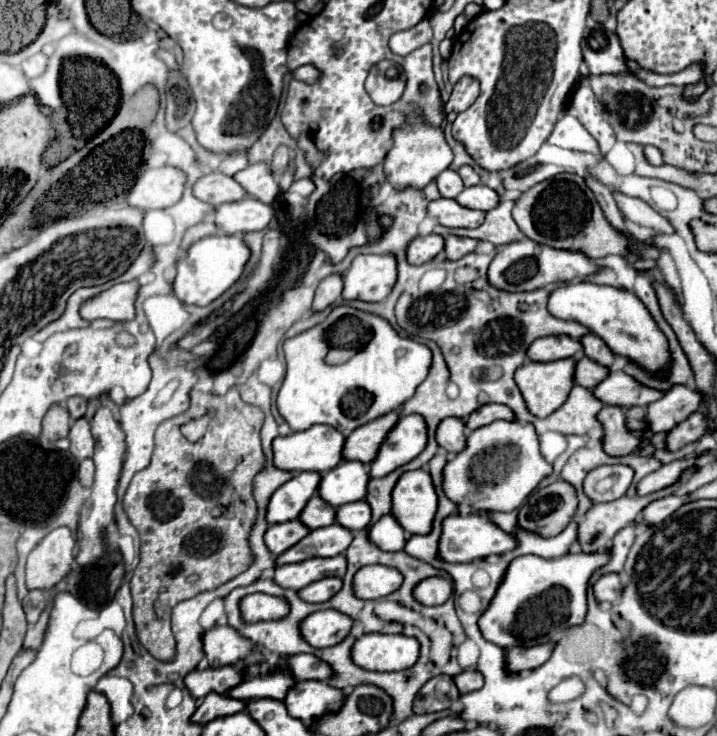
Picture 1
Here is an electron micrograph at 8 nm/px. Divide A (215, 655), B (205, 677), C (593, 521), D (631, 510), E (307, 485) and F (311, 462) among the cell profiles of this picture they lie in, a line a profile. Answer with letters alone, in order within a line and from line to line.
A
B
C D
E
F

